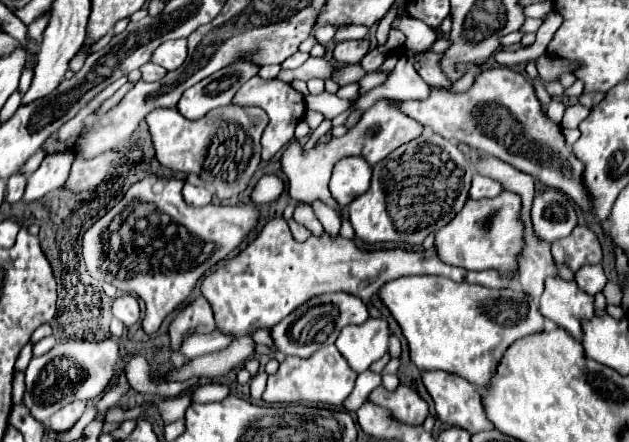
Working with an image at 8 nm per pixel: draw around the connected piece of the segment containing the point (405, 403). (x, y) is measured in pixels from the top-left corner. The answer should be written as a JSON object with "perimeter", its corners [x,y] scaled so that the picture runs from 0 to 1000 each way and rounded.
{"perimeter":[[[638,867],[628,885],[615,885],[609,871],[603,871],[596,885],[590,885],[583,907],[618,925],[622,943],[644,962],[672,962],[676,943],[682,939],[679,907],[644,867]]]}

